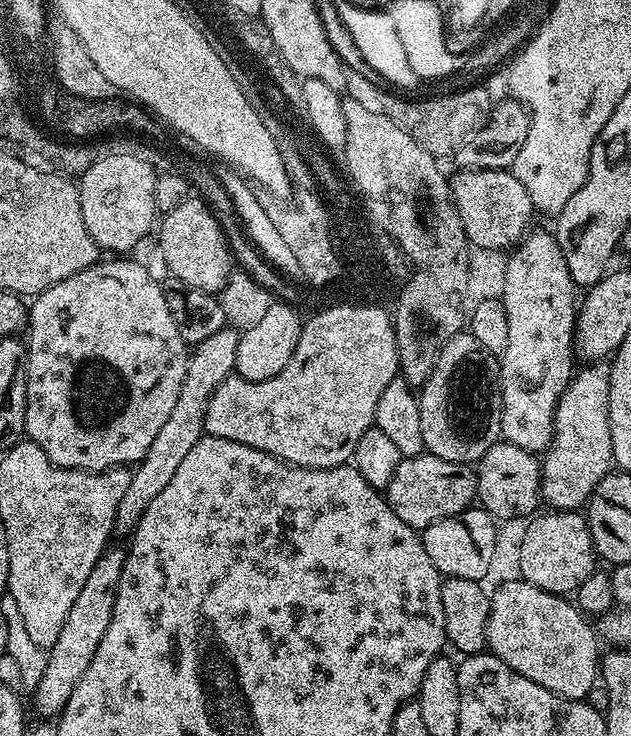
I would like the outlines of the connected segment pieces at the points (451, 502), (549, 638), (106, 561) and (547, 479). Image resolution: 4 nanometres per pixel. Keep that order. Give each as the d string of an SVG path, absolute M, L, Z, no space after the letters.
M405 456L400 461L394 478L386 489L388 505L406 522L406 526L417 530L429 528L442 518L450 518L473 507L477 499L476 468L466 464L446 462L437 456Z
M523 578L508 580L490 596L487 647L518 674L568 700L587 701L602 664L598 632L571 599L543 592Z
M112 546L98 558L98 562L94 562L90 578L86 578L74 606L70 606L70 614L66 614L66 623L58 633L58 642L54 642L54 646L47 649L46 670L36 684L34 695L40 699L41 706L48 712L53 714L63 712L70 694L74 694L74 686L78 686L78 678L86 674L86 666L90 666L94 653L98 650L98 642L102 642L102 634L106 634L106 626L110 626L125 555L123 547Z
M609 359L593 361L577 371L564 388L554 414L552 443L542 456L540 494L552 510L576 510L591 496L607 472L613 471L610 438Z

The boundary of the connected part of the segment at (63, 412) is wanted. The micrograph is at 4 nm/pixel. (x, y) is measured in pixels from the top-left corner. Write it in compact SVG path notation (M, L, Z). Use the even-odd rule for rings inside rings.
M108 258L108 261L97 262L86 270L78 270L70 274L70 278L62 278L45 292L39 292L31 301L26 321L26 351L28 360L24 363L26 370L26 422L24 430L27 439L33 440L42 450L46 450L46 458L59 468L77 468L83 472L106 472L109 468L135 466L143 460L150 450L150 445L162 430L166 418L170 418L175 404L178 402L178 390L182 390L182 382L186 378L189 353L182 334L178 334L178 326L174 326L174 317L170 315L170 306L166 306L164 285L152 277L152 272L144 264L132 258Z

